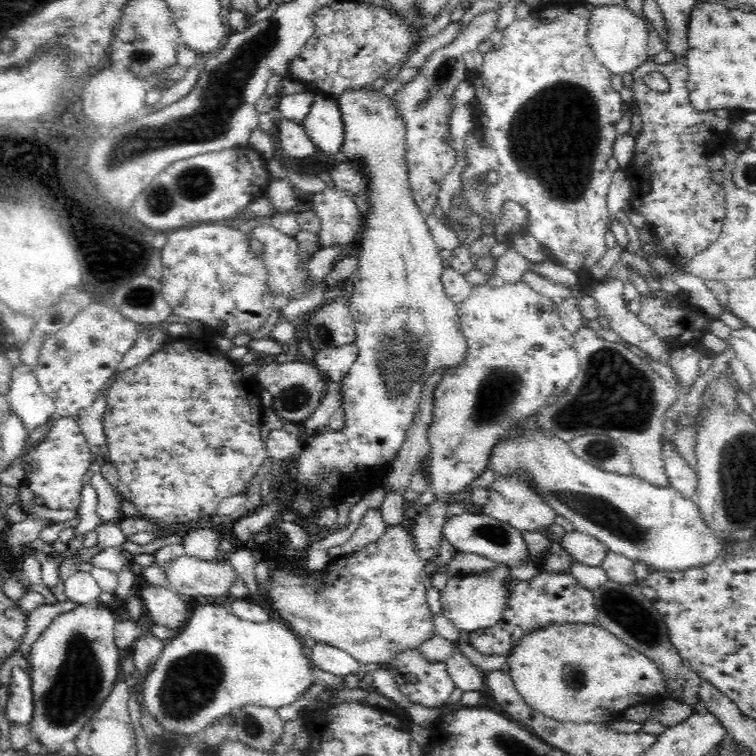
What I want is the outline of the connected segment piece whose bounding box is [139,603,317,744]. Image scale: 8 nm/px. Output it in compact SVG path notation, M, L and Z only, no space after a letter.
M210 603L196 607L182 628L163 643L158 660L152 662L140 684L139 694L145 710L160 726L166 732L182 735L185 742L196 743L196 734L217 720L221 723L228 721L236 708L257 704L279 709L294 702L312 683L317 682L310 670L314 664L302 652L301 639L285 622L242 620L226 606Z

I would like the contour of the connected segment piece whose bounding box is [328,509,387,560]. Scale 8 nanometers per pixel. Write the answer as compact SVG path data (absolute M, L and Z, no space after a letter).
M368 510L360 520L360 524L354 534L342 546L338 545L328 550L330 560L339 556L349 555L364 548L370 542L378 540L386 529L386 524L384 524L383 517L381 516L381 510Z

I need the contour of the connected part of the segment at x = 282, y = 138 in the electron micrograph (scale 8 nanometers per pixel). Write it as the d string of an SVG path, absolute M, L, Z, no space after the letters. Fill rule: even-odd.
M282 118L276 121L274 126L278 128L278 144L286 156L306 158L318 152L318 148L306 134L303 125Z

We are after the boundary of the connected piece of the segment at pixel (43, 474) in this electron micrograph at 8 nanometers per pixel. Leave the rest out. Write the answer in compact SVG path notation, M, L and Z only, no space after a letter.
M57 417L46 438L38 445L28 446L23 454L26 468L25 485L35 494L35 499L42 499L44 506L52 510L77 510L81 503L84 474L96 467L98 460L91 454L85 435L76 418Z

